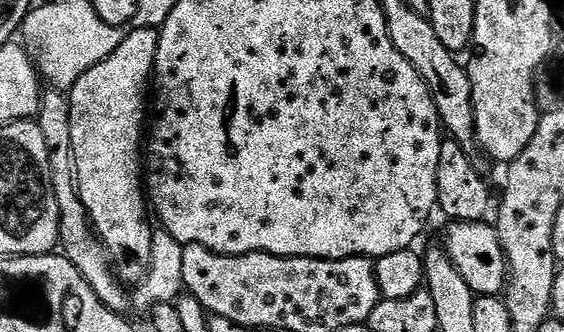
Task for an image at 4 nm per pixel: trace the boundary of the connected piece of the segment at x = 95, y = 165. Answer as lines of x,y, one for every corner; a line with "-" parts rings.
136,27
125,32
116,50
90,67
67,94
76,190
117,278
128,287
138,285
147,273
154,232
153,226
148,226
150,205
142,176
142,138
146,133
144,96
150,93
159,38
156,29

